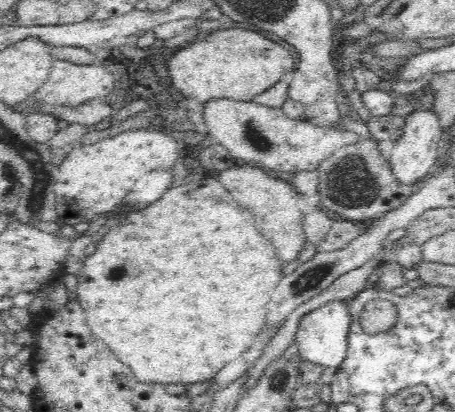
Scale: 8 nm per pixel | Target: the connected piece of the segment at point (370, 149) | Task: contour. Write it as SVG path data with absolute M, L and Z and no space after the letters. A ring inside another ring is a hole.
M372 139L338 148L330 158L321 162L319 168L321 210L330 209L347 220L369 221L400 208L414 190L401 184L393 175L389 160L378 151L378 140Z

